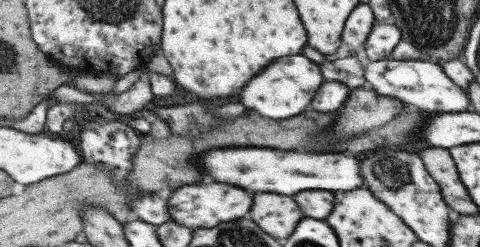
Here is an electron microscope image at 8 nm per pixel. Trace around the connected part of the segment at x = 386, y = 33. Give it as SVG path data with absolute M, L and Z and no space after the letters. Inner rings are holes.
M395 23L374 24L364 47L370 61L382 61L390 58L390 53L402 40L402 30Z

